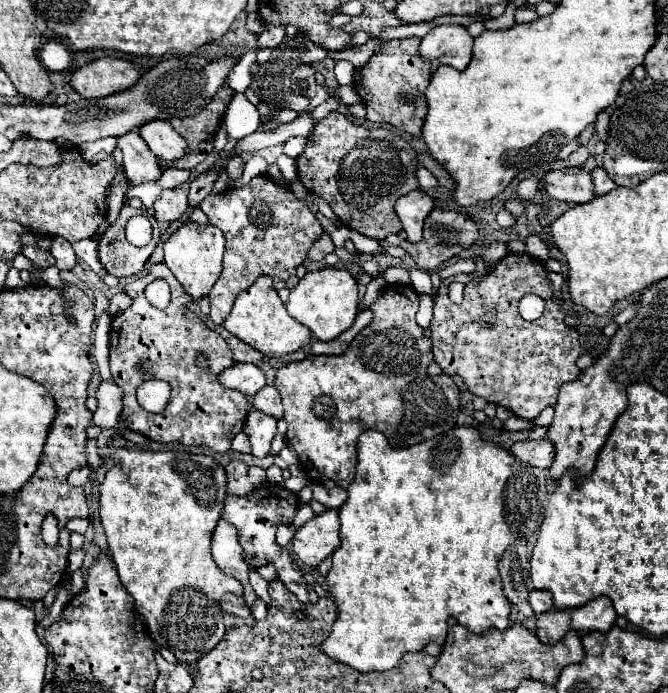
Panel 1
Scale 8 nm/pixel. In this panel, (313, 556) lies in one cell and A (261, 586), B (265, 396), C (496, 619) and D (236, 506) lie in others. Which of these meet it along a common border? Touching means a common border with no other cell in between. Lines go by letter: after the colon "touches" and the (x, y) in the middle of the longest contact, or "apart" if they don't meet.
A: apart
B: apart
C: touches (338, 532)
D: touches (295, 558)

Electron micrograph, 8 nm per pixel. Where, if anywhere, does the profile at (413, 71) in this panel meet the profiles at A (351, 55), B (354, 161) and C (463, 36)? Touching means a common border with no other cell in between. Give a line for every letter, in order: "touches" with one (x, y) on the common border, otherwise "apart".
A: touches (370, 58)
B: touches (392, 127)
C: touches (420, 54)

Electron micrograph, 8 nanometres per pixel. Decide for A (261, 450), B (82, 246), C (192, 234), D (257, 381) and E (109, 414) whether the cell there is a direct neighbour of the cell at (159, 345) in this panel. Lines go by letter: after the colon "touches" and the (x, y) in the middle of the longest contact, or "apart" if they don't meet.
A: touches (244, 422)
B: apart
C: touches (177, 280)
D: touches (226, 386)
E: touches (122, 395)

